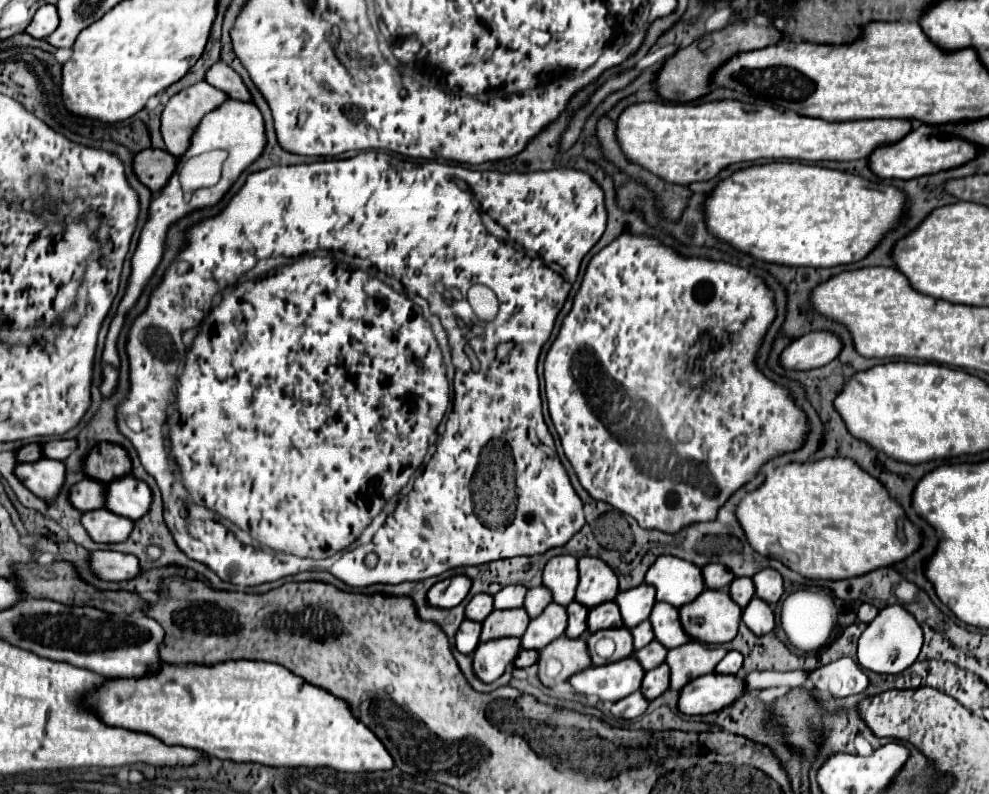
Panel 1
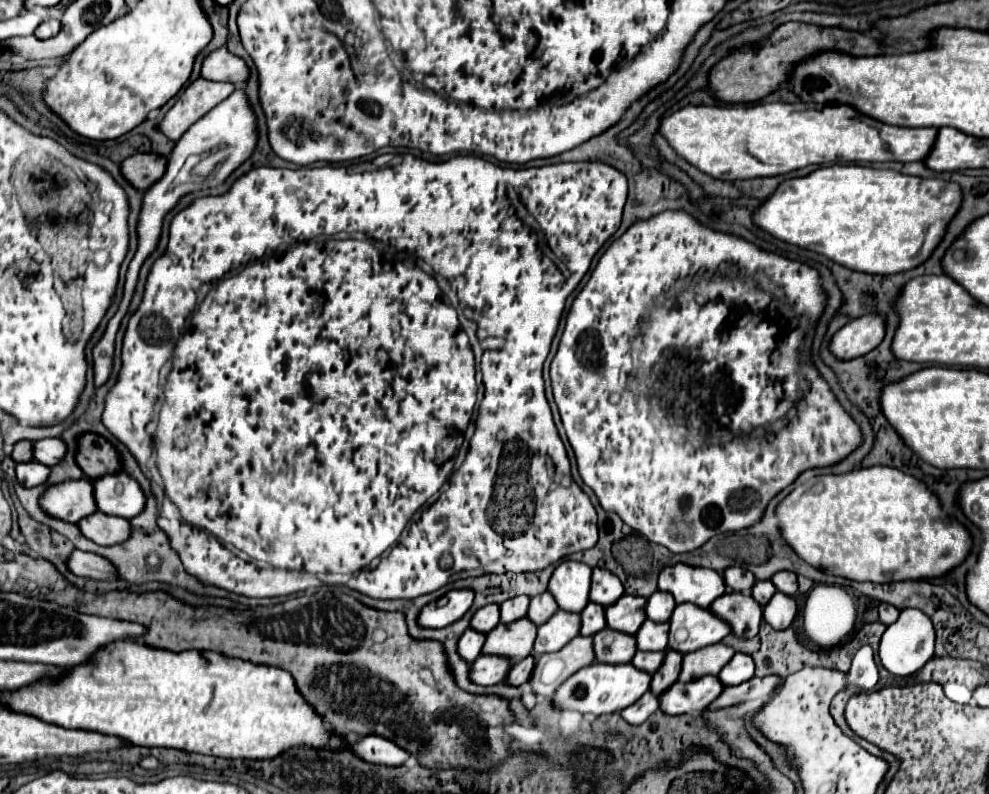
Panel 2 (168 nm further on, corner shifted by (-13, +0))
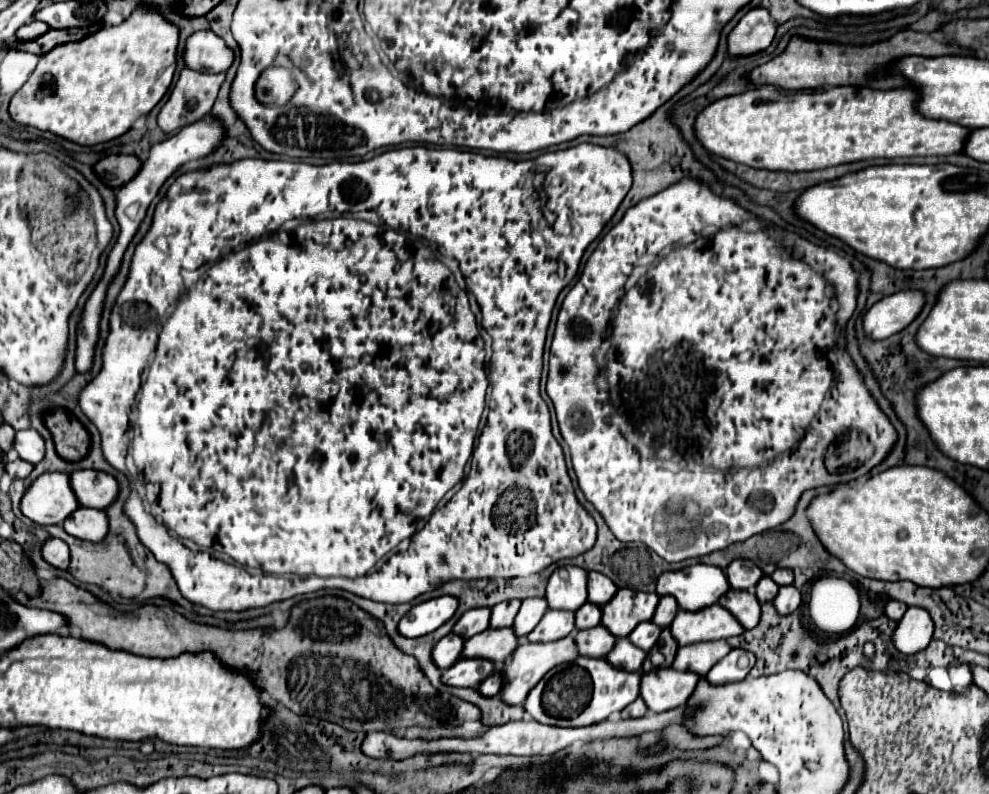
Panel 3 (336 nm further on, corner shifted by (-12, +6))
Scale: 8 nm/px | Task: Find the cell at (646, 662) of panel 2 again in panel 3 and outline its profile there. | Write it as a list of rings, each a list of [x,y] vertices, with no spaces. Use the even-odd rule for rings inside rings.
[[[618,639],[618,643],[614,645],[614,651],[610,651],[610,655],[606,659],[610,659],[610,663],[614,663],[614,667],[622,667],[626,671],[640,671],[646,655],[648,653],[634,647],[630,643],[630,639]]]

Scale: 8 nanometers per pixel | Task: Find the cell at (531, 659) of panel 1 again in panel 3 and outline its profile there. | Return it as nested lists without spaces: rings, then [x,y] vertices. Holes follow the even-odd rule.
[[[492,673],[482,685],[480,685],[480,693],[486,695],[486,697],[492,697],[492,695],[498,695],[502,691],[502,685],[504,685],[504,677],[502,673]]]

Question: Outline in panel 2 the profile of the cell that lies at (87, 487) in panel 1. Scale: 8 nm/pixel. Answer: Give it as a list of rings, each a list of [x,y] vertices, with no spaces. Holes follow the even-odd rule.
[[[87,479],[63,481],[47,487],[39,497],[39,507],[45,515],[69,523],[79,523],[89,513],[97,511],[93,485]]]

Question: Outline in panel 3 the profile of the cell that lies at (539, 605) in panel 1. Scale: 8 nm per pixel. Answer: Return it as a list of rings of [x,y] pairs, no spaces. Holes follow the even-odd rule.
[[[530,597],[522,601],[522,607],[514,619],[516,635],[526,641],[526,635],[540,623],[542,615],[548,611],[548,603],[544,597]]]

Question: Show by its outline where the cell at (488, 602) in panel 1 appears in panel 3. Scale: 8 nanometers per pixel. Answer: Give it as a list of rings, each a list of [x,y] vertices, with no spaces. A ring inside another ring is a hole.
[[[482,607],[482,609],[470,609],[466,611],[458,623],[454,625],[454,633],[462,635],[462,637],[470,637],[470,635],[476,635],[476,633],[482,633],[490,627],[490,609],[488,607]]]

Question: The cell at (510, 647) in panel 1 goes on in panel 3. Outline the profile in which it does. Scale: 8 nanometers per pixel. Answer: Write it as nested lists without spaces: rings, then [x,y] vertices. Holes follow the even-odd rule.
[[[458,659],[450,669],[444,669],[442,681],[452,687],[478,687],[494,673],[494,663],[488,659]]]

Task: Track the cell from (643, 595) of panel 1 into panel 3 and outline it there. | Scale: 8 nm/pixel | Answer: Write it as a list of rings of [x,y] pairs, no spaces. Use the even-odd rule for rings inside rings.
[[[664,595],[664,597],[660,597],[660,603],[658,603],[658,607],[656,607],[656,613],[654,613],[652,621],[658,623],[660,627],[668,627],[668,625],[672,623],[676,611],[678,611],[676,599],[670,597],[670,595]]]

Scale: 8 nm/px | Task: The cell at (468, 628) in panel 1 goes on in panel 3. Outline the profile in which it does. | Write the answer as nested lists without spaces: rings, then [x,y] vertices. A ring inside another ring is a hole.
[[[456,633],[446,635],[444,639],[440,639],[440,643],[436,643],[434,647],[434,663],[438,663],[438,667],[452,667],[458,657],[462,657],[462,647],[464,647],[464,637],[458,637]]]

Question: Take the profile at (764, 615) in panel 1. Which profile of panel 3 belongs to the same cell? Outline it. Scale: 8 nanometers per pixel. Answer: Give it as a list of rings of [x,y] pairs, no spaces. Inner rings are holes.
[[[792,585],[780,587],[780,591],[772,603],[780,615],[790,615],[800,607],[800,591]]]

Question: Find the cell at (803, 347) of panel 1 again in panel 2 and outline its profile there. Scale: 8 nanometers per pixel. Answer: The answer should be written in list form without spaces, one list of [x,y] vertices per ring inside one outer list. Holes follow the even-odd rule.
[[[867,313],[849,321],[831,341],[831,351],[839,359],[855,359],[873,351],[885,337],[887,319],[879,313]]]

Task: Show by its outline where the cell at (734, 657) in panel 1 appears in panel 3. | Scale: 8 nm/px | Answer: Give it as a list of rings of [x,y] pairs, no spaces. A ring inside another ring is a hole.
[[[732,649],[720,663],[716,663],[708,671],[706,679],[710,685],[726,685],[726,683],[742,681],[750,673],[754,663],[756,663],[754,653],[746,649]]]

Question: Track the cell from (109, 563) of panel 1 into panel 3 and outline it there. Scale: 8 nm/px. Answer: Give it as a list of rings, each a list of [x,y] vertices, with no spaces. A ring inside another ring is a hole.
[[[48,539],[42,547],[42,555],[50,565],[58,569],[68,569],[70,565],[70,549],[62,539]]]

